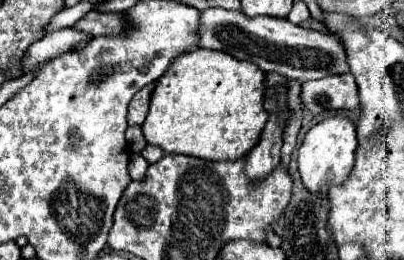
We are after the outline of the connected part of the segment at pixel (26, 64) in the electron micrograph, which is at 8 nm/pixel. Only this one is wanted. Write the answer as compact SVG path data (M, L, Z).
M64 27L60 31L54 31L54 33L46 35L46 37L42 37L40 41L32 43L32 47L28 47L26 55L20 59L22 73L18 77L24 77L30 71L36 71L36 67L40 67L42 63L46 63L50 59L56 59L58 55L64 55L64 53L72 51L84 39L92 39L92 35L80 33L80 31L72 29L72 27Z

